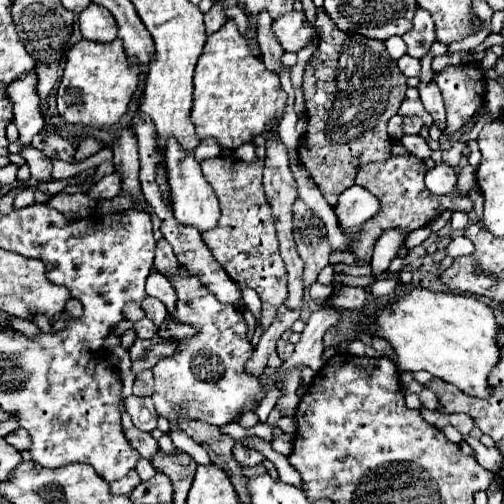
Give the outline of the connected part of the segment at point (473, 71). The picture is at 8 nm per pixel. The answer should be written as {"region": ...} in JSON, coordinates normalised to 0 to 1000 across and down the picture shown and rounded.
{"region":[[[887,131],[863,147],[863,163],[875,175],[887,238],[879,266],[895,274],[935,230],[958,210],[962,198],[962,155],[946,131]]]}

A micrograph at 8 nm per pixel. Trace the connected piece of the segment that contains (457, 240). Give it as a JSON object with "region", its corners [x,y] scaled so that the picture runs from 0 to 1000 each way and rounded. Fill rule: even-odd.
{"region":[[[903,468],[895,480],[891,480],[891,488],[887,488],[887,504],[891,508],[899,508],[899,512],[907,512],[907,508],[931,508],[931,504],[938,504],[942,500],[942,488],[938,488],[938,480],[931,476],[931,472],[923,472],[923,468]]]}

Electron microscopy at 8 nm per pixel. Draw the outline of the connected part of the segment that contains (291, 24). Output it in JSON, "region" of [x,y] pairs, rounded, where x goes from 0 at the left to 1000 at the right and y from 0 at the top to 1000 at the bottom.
{"region":[[[577,20],[554,32],[550,40],[542,40],[538,60],[558,83],[565,103],[593,103],[621,75],[621,56],[613,40],[605,36],[601,24],[589,24],[589,20]]]}

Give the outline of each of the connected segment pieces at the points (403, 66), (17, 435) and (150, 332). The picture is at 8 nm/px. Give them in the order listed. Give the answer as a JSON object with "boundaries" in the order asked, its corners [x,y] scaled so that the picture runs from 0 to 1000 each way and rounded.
{"boundaries":[[[[800,111],[800,115],[788,123],[788,131],[792,131],[792,139],[796,139],[804,151],[831,151],[831,143],[835,143],[831,119],[823,119],[823,115],[815,115],[815,111]]],[[[34,849],[34,853],[26,853],[22,861],[14,861],[10,873],[14,873],[22,885],[30,885],[34,893],[58,893],[58,885],[62,885],[62,865],[58,865],[54,853],[46,853],[46,849]]],[[[284,631],[284,635],[268,639],[268,651],[272,651],[276,671],[304,671],[312,663],[312,651],[296,631]]]]}

